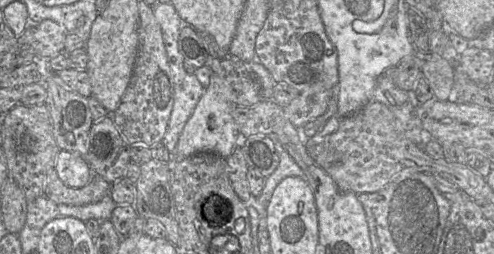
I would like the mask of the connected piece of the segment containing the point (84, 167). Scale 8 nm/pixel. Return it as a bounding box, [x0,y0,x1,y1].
[54,150,96,188]

